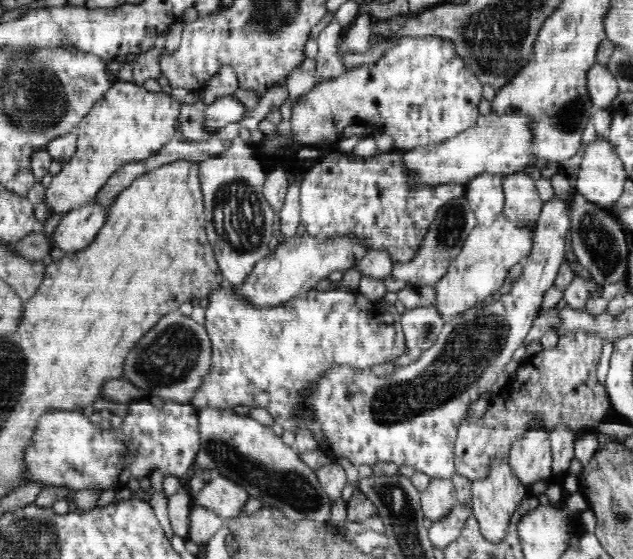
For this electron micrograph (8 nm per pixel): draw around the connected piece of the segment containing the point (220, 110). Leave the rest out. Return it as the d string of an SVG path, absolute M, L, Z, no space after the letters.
M233 96L218 98L214 103L206 106L203 127L209 133L214 133L220 127L240 121L244 112L245 105L234 99Z

